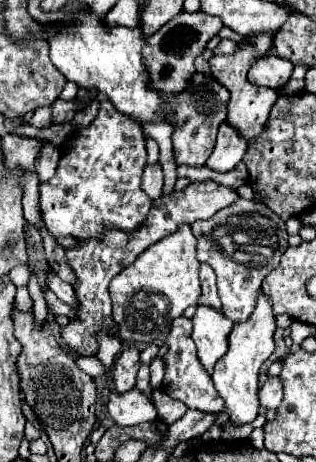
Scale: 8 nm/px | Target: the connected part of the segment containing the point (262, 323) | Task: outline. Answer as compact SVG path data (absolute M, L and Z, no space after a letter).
M260 290L254 312L250 314L248 320L244 322L236 322L232 332L228 334L228 352L220 358L220 362L214 366L214 388L216 392L224 398L226 402L226 412L230 414L230 422L234 426L242 426L242 424L250 424L256 416L258 416L258 370L260 366L268 360L268 356L274 352L274 312L272 312L272 304L270 300L264 296L264 292Z

